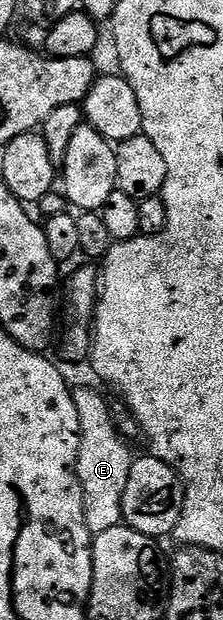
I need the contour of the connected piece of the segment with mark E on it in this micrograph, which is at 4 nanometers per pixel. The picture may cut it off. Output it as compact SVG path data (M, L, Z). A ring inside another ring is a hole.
M76 386L73 394L81 425L77 474L83 490L85 525L92 536L96 536L105 533L105 529L113 529L123 523L123 498L125 484L129 481L133 452L127 448L128 440L121 434L120 424L115 424L111 407L101 392L91 387Z

